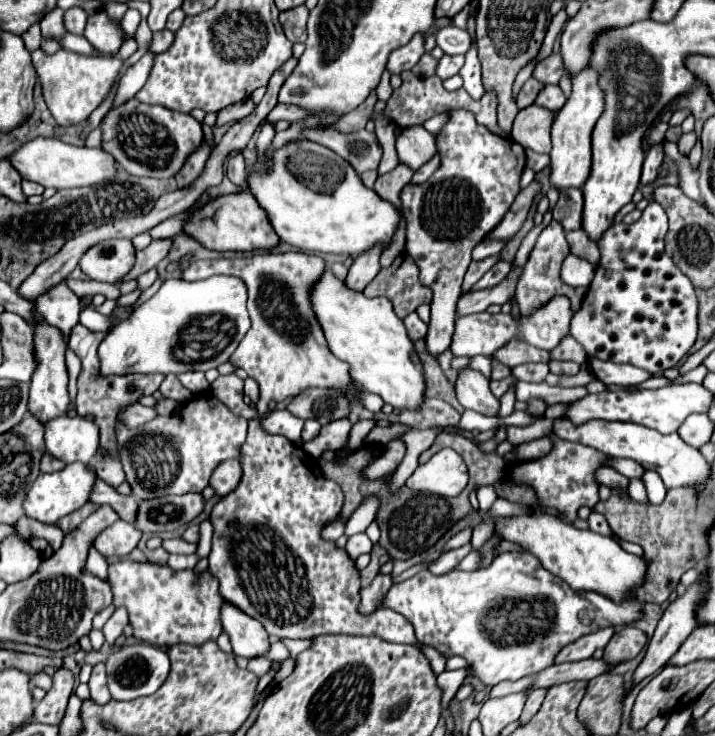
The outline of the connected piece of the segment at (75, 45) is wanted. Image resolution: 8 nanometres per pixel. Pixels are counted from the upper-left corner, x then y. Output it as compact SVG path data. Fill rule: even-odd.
M67 33L60 39L64 49L76 52L82 55L97 55L96 50L84 36Z

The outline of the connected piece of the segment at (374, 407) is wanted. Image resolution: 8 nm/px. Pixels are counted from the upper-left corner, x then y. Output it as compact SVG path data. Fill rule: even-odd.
M362 391L362 393L360 393L360 401L362 401L364 407L370 409L372 413L378 413L378 411L384 407L382 397L378 397L378 395L374 395L374 393L366 393L366 391Z

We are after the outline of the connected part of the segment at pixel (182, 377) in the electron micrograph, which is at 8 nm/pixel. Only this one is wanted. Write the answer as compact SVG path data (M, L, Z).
M190 371L190 373L180 373L178 375L178 381L190 389L192 393L200 393L200 391L206 391L210 387L210 383L206 381L204 373L202 371Z

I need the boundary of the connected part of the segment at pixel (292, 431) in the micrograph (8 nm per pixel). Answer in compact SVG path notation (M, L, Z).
M286 409L284 411L272 411L270 417L266 417L262 421L264 429L270 431L270 433L278 433L278 435L284 435L288 437L292 443L298 443L300 441L300 433L302 433L302 427L304 427L304 421L294 417L292 413L288 413Z

